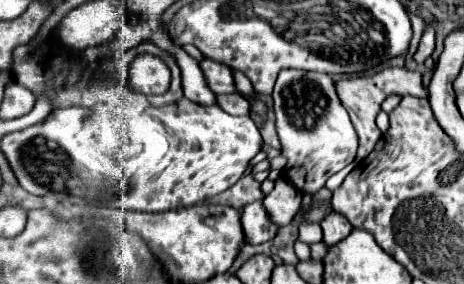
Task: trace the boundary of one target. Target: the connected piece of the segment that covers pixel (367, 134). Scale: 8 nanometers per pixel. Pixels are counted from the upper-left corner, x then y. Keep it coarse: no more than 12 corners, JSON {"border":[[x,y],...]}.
{"border":[[388,67],[336,83],[362,161],[382,137],[376,115],[388,95],[428,97],[422,75]]}

